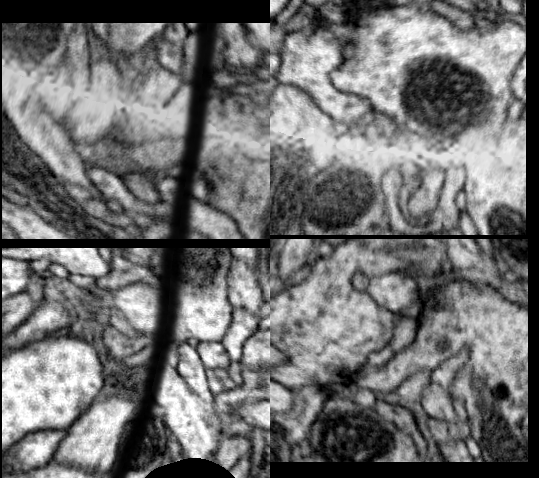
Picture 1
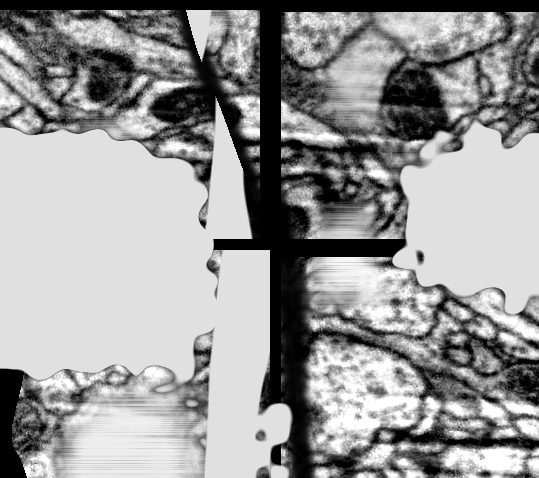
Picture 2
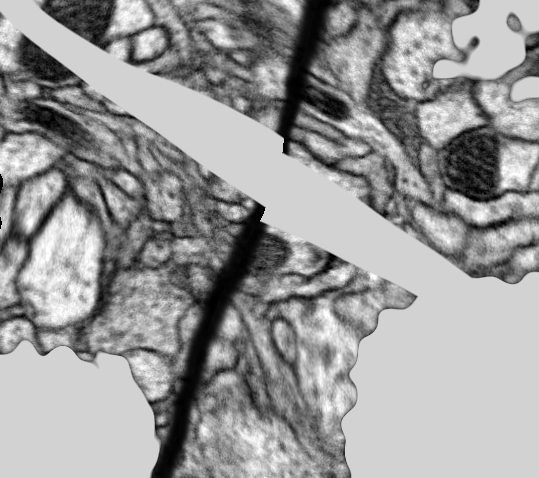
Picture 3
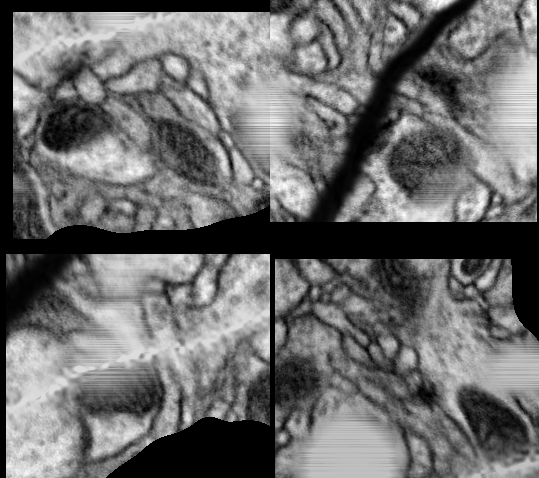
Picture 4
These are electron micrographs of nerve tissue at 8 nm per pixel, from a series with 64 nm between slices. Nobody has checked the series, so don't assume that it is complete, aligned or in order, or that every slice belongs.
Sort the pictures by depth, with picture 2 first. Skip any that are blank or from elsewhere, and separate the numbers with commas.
2, 3, 4, 1

